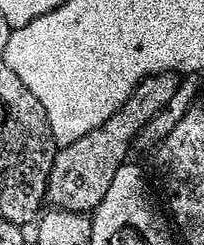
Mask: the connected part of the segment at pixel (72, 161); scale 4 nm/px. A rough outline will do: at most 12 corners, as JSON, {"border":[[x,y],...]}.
{"border":[[148,76],[100,128],[54,155],[45,201],[92,212],[136,132],[172,100]]}

